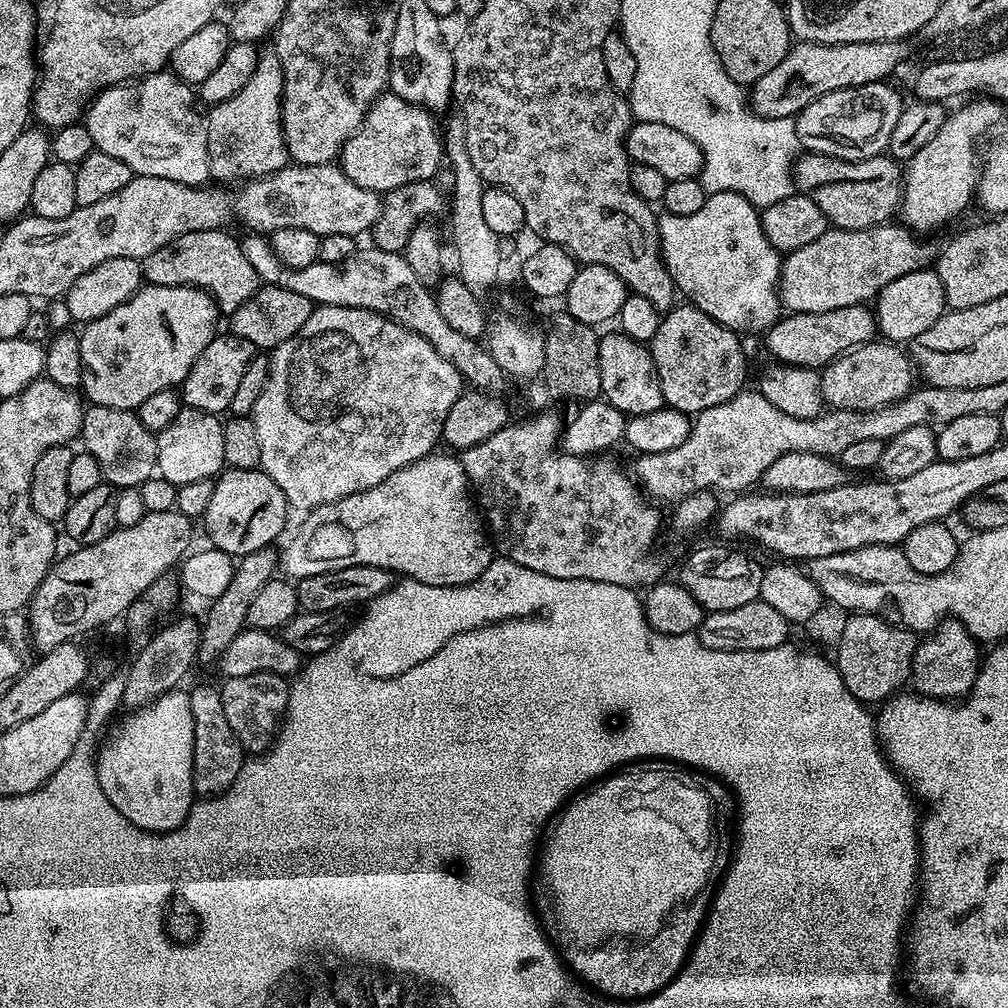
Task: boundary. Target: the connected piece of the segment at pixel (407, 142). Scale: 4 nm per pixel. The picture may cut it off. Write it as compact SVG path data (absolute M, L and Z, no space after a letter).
M382 94L368 111L364 125L344 143L338 157L346 178L377 194L387 194L403 184L432 180L442 164L442 136L436 133L433 113L391 94Z

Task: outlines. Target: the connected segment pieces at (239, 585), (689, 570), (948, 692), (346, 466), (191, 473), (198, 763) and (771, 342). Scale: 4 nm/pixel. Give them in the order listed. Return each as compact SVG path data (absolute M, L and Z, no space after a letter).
M272 546L254 550L250 554L239 557L228 585L221 588L218 598L207 605L208 617L202 620L198 650L198 658L202 662L203 660L206 662L215 661L222 650L247 625L246 610L250 610L250 602L254 602L258 590L262 590L262 586L266 586L266 582L270 582L277 575L279 563L280 552Z
M712 544L709 548L696 548L684 560L680 568L679 583L683 584L694 598L704 607L705 613L734 610L737 606L746 606L746 602L760 599L764 568L756 560L751 560L744 552L736 548L723 548Z
M945 619L917 643L910 677L912 686L915 686L913 689L932 699L956 700L966 696L979 672L982 658L978 648L979 643L960 622Z
M329 304L313 307L306 326L302 326L302 330L294 342L296 346L304 348L310 358L310 380L313 390L306 394L292 394L292 387L296 388L300 384L298 376L301 374L302 368L298 364L292 364L292 347L294 346L291 341L288 341L271 351L268 362L268 381L262 394L258 394L258 402L254 402L250 413L254 427L258 430L258 442L262 445L260 468L276 483L278 490L282 490L282 494L288 500L288 507L292 510L296 510L296 508L311 510L317 508L319 504L332 502L355 492L365 492L367 488L378 486L378 482L390 478L390 474L394 474L394 470L429 455L435 449L432 447L436 444L436 438L438 442L438 435L441 433L442 427L441 421L448 415L454 402L466 391L466 381L459 370L450 362L446 362L446 358L442 358L442 354L438 354L438 350L434 350L434 346L430 346L430 342L426 342L426 338L422 338L417 332L411 332L408 328L395 324L388 317L380 316L377 312L370 310L351 308L350 306L330 306Z
M181 407L178 418L158 433L156 438L156 467L158 475L171 484L182 485L196 482L198 478L215 478L225 467L222 454L221 417L214 412L203 412L197 408Z
M200 684L188 692L190 714L194 714L194 766L192 767L192 786L195 795L200 798L221 796L238 778L240 768L246 759L246 749L230 730L230 721L226 719L226 710L222 710L222 698L219 687L211 688Z
M863 304L842 306L838 310L826 310L818 314L793 312L781 315L763 337L773 361L793 364L799 368L823 369L836 357L857 348L859 344L871 344L877 339L876 314Z

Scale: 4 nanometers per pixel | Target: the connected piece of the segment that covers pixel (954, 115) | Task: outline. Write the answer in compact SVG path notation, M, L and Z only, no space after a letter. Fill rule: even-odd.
M983 99L972 100L957 112L949 111L938 134L934 134L934 138L903 165L898 209L903 227L917 234L932 232L950 223L968 203L973 203L982 171L982 156L976 153L976 139L986 135L999 122L1002 111L995 99Z

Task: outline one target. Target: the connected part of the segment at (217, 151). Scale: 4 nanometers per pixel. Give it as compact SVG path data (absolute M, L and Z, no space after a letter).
M271 47L259 49L254 78L226 102L211 105L206 112L208 157L211 179L247 182L289 167L290 157L284 141L284 75L278 54Z

